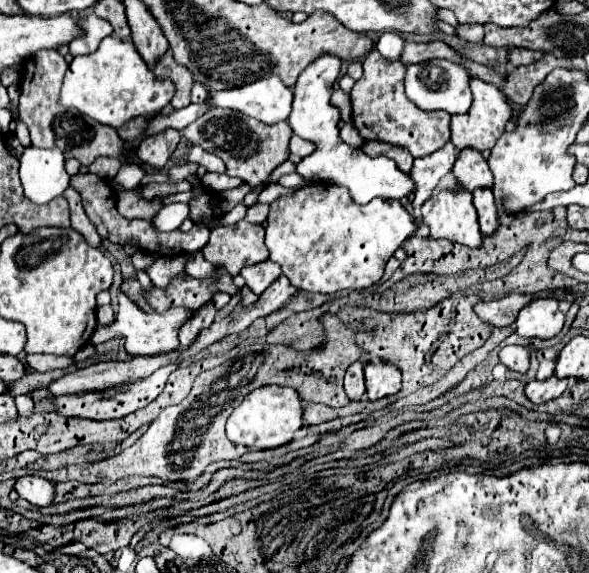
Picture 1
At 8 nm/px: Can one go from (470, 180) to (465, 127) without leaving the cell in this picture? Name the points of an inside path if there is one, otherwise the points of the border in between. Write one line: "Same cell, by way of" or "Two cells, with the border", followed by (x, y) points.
Two cells, with the border (458, 152), (466, 148), (477, 149), (477, 151), (481, 152)

